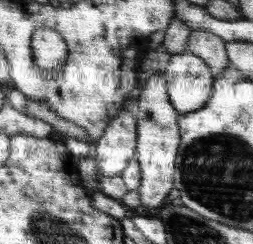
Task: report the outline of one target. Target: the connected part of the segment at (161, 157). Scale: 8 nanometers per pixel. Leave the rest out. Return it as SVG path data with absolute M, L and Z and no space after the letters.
M161 74L149 76L141 88L137 100L136 151L135 158L141 170L141 182L138 188L141 204L155 209L167 199L167 194L175 185L176 154L179 152L179 114L168 96L168 82Z

